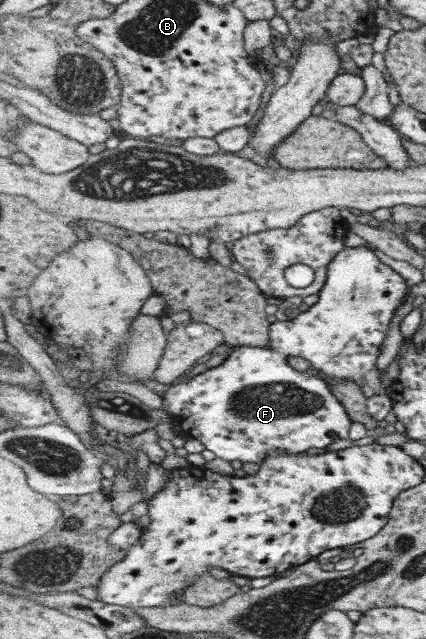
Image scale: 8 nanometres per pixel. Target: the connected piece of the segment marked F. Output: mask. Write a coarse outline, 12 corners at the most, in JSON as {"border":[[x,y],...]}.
{"border":[[367,246],[269,346],[166,387],[219,459],[326,449],[353,420],[330,380],[376,394],[408,283]]}

